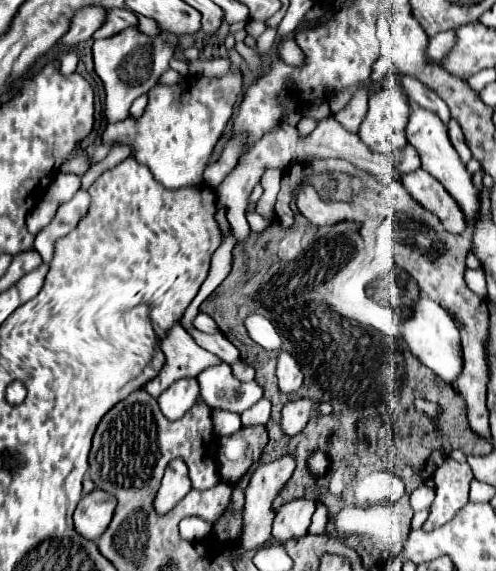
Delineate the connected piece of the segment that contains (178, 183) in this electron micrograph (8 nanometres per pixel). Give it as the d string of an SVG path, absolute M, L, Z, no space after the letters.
M236 53L230 57L230 71L222 77L188 77L176 85L156 85L148 91L148 105L140 119L128 117L122 123L108 125L102 133L104 143L128 145L132 157L144 163L154 179L166 189L180 189L202 185L202 171L208 165L214 145L224 133L228 119L232 117L234 103L242 91L240 63Z

